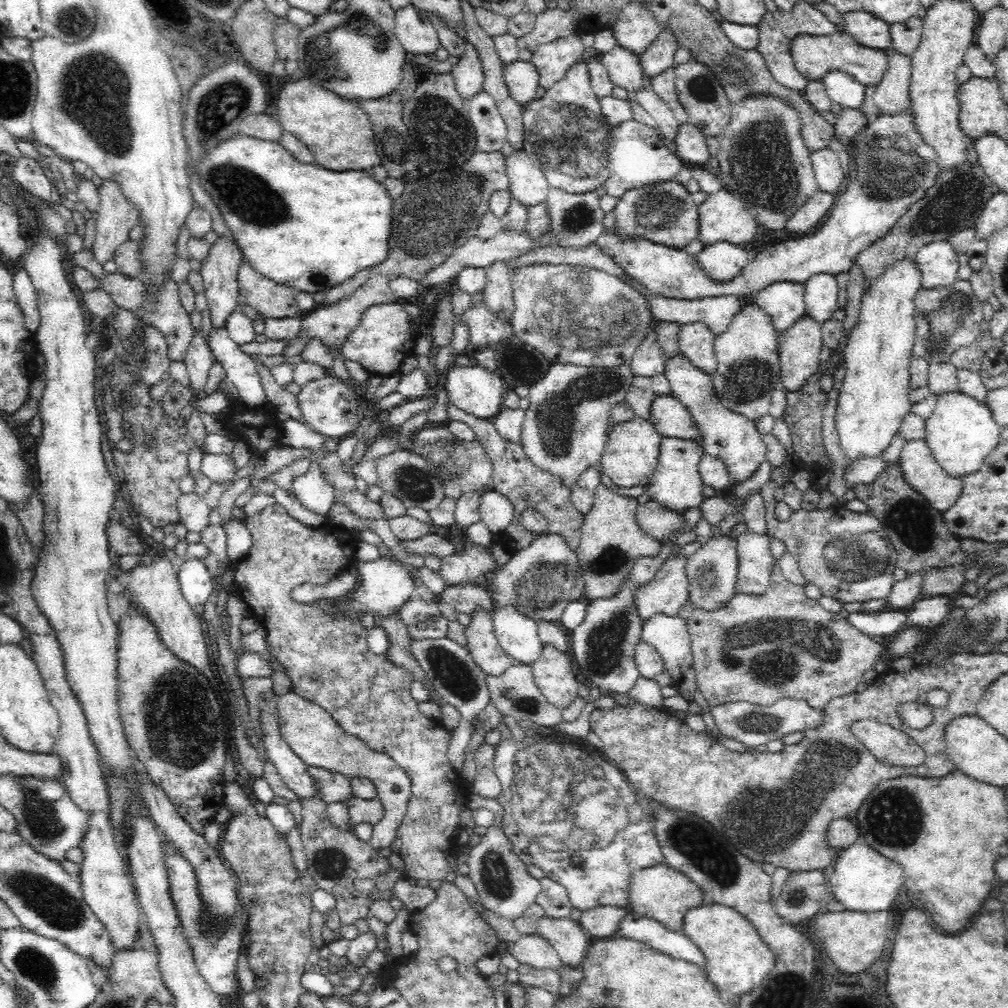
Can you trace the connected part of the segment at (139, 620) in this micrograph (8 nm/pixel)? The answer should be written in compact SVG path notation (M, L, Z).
M127 606L125 615L120 617L117 626L119 631L117 633L117 689L118 689L118 704L119 715L124 727L124 734L126 735L129 746L132 751L137 754L138 761L143 765L145 772L148 773L149 780L159 786L161 790L168 797L168 800L176 807L178 815L184 819L184 823L188 823L188 826L192 827L192 830L198 835L203 835L203 825L208 824L215 819L215 815L218 814L221 808L224 808L224 756L226 756L226 730L224 730L224 718L222 718L222 708L218 704L218 698L212 690L212 684L209 680L203 676L200 672L193 669L192 666L181 662L178 658L175 658L167 648L163 645L163 642L159 640L157 636L156 627L152 626L152 622L148 622L143 614L139 610L132 609L131 606Z

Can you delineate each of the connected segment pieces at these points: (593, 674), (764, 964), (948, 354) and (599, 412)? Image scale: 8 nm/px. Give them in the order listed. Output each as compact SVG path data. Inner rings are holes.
M672 542L661 544L660 552L656 556L643 557L636 560L632 573L628 574L629 582L620 586L620 590L612 598L600 598L588 602L585 620L572 630L572 656L578 660L578 672L586 678L586 682L598 686L602 694L626 694L636 684L636 678L640 676L635 665L635 646L642 640L642 621L638 617L635 605L632 604L631 594L646 582L651 581L657 573L659 566L669 559L674 549Z
M712 903L688 909L681 930L704 955L705 976L709 982L731 1000L760 986L775 965L776 955L761 940L753 924L727 906Z
M957 279L948 286L921 288L913 305L916 332L912 354L924 359L929 365L949 362L956 350L978 341L984 315L982 302L974 294L969 281Z
M552 363L546 376L529 388L530 407L525 411L525 418L521 424L520 442L529 462L540 471L552 475L552 478L558 478L566 489L572 490L586 470L600 464L612 427L612 408L625 401L633 378L630 364L603 369Z

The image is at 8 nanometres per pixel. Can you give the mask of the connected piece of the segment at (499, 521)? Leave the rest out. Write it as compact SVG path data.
M488 490L481 496L478 510L481 521L494 534L502 532L512 522L515 513L513 504L494 490Z

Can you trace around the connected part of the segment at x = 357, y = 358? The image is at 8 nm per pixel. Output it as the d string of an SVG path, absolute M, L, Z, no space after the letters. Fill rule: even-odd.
M393 299L367 308L355 326L352 334L348 335L341 348L347 360L354 360L369 376L388 377L400 373L406 358L415 355L417 336L410 327L411 319L404 311L404 301Z

